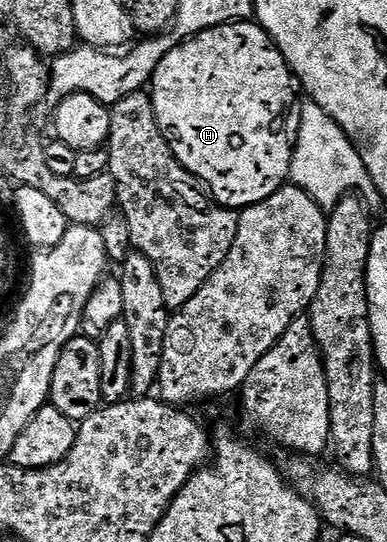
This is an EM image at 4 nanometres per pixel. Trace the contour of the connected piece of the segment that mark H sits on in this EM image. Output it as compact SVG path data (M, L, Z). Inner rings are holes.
M234 21L231 25L218 25L183 42L173 51L169 51L169 55L165 55L165 59L161 59L161 63L157 63L157 71L151 76L149 92L155 118L161 127L161 135L169 143L173 155L187 168L188 173L194 180L205 186L206 192L217 204L224 205L226 209L242 211L249 208L250 205L269 199L279 188L288 184L291 175L293 137L290 132L287 134L287 129L283 126L283 116L286 115L287 108L291 104L293 104L292 106L296 104L295 96L300 96L301 89L296 82L294 71L289 67L289 63L281 55L281 51L271 40L271 36L258 23Z

